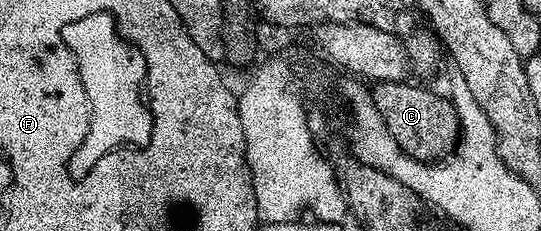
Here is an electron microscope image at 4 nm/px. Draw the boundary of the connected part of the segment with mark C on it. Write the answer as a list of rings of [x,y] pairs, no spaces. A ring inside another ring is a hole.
[[[380,81],[370,90],[373,103],[385,119],[389,135],[413,159],[437,161],[454,150],[459,144],[459,116],[454,104],[431,89],[419,85],[407,85],[397,81]]]

